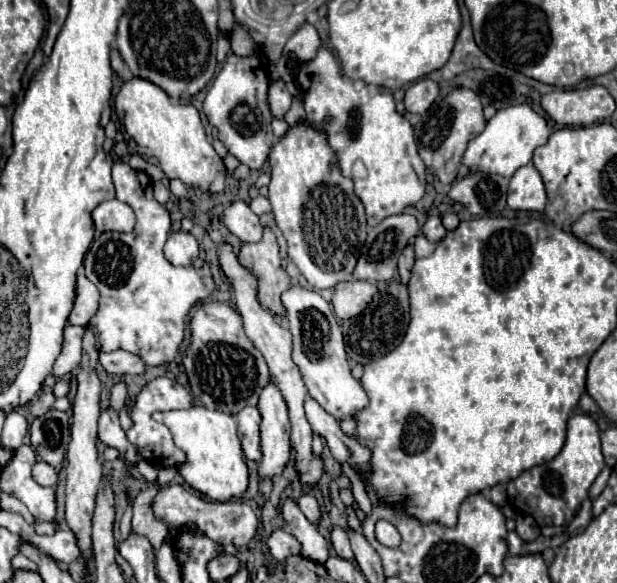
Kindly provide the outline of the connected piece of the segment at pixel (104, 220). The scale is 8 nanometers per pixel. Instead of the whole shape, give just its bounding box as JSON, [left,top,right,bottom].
[92,200,136,232]

